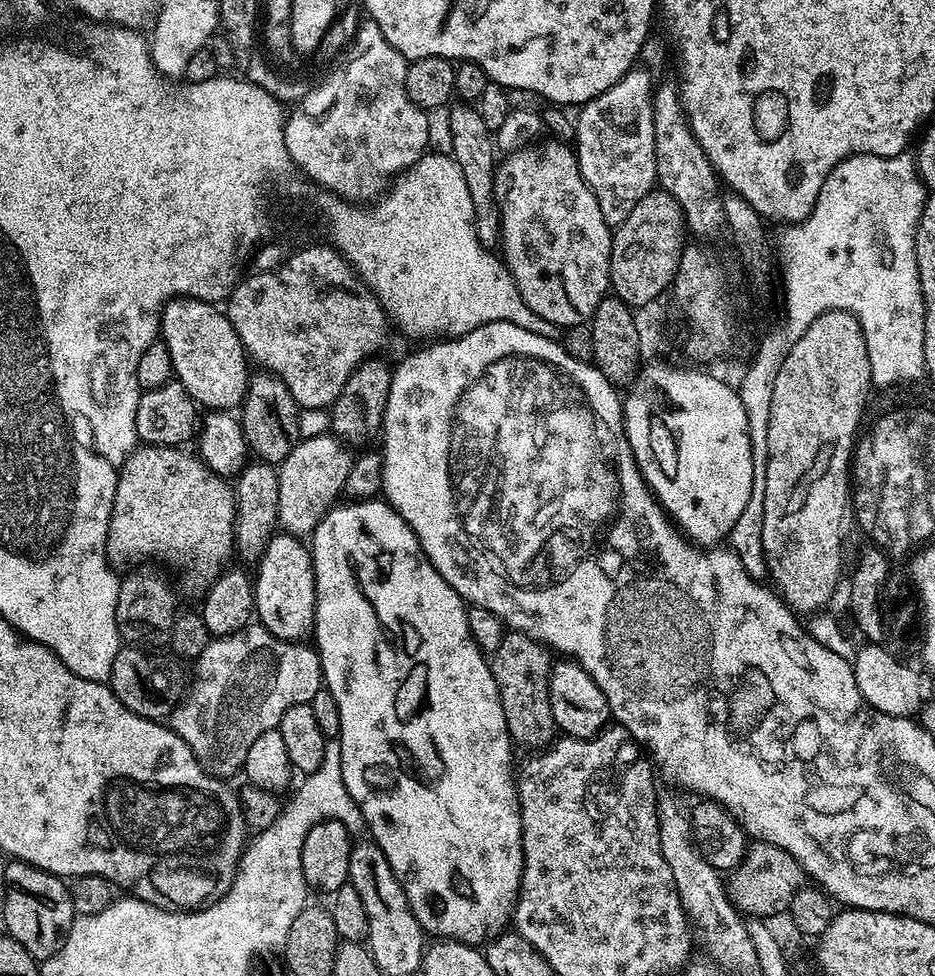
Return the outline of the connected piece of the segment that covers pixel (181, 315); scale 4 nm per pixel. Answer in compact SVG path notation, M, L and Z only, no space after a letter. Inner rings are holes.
M177 298L164 305L160 317L162 343L170 350L172 371L175 379L196 400L197 405L208 410L236 410L244 403L244 395L248 393L250 357L244 350L244 344L238 338L234 326L230 322L227 311L223 307L206 300Z

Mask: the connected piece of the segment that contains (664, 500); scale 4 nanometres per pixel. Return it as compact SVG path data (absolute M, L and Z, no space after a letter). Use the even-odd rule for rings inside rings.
M648 362L641 367L639 376L636 377L636 381L627 389L628 397L625 395L622 400L622 407L624 410L624 429L626 430L626 434L628 435L628 441L630 442L630 450L632 451L632 457L636 459L636 464L640 467L640 472L644 475L644 482L648 485L653 496L656 497L661 508L664 509L665 512L668 513L669 517L678 525L681 533L689 541L695 542L700 546L716 546L721 542L727 541L728 535L732 533L732 527L734 526L734 522L738 522L738 518L742 515L742 510L746 507L746 502L750 498L750 486L754 482L754 462L750 462L750 434L748 433L748 423L746 422L746 410L742 406L742 402L740 401L739 391L735 387L732 388L728 384L723 384L722 381L719 380L716 376L707 376L707 371L704 370L696 370L700 372L687 372L684 368L671 368L668 364L652 364L656 362Z

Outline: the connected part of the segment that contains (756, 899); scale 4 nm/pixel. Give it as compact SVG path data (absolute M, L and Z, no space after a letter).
M752 842L747 845L747 852L736 868L726 876L728 897L737 912L745 917L771 918L779 912L787 913L792 907L792 900L801 888L806 873L797 860L786 850L773 844Z

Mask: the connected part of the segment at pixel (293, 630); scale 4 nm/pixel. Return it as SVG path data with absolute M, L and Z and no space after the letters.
M291 534L273 536L255 569L256 576L254 572L255 619L278 639L293 642L307 641L316 626L316 575L312 569L312 554L300 544L303 543Z

